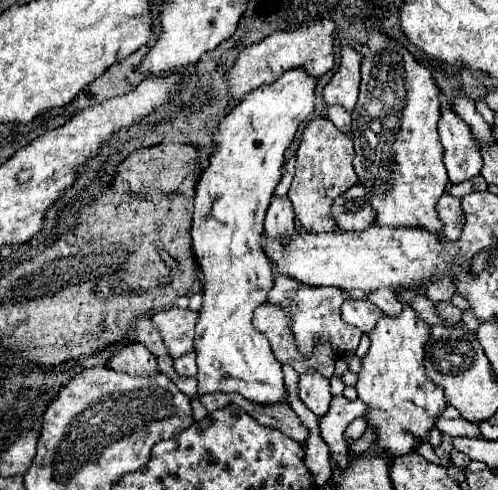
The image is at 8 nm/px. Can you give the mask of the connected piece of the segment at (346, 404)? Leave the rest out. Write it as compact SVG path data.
M334 396L334 398L332 398L330 412L320 420L322 436L324 436L326 444L330 446L330 450L336 452L336 454L332 454L332 456L338 456L338 458L340 458L340 454L346 452L342 434L344 434L346 426L348 426L354 418L362 416L364 412L366 412L366 404L364 404L364 402L348 400L348 398L344 398L344 396Z

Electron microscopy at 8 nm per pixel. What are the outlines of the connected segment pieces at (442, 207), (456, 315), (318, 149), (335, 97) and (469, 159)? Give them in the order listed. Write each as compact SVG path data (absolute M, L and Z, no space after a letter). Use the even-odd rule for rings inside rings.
M444 194L438 202L438 216L444 222L446 238L456 242L462 234L462 200Z
M446 300L446 302L440 302L438 304L438 312L446 318L446 320L450 320L450 322L456 322L456 320L460 320L460 316L464 314L460 308L456 308L454 304L452 304L452 300Z
M328 116L308 120L302 132L300 148L296 150L296 174L288 190L288 198L294 204L294 214L306 232L336 230L336 222L332 220L330 214L330 204L336 196L340 196L342 192L356 184L358 178L352 160L354 160L352 138L342 134Z
M350 46L342 48L340 66L332 76L332 80L322 90L326 104L340 104L346 110L354 108L360 86L360 62L362 56L354 48Z
M452 106L440 110L442 118L438 122L440 142L444 146L444 164L450 182L468 180L482 170L482 154L478 154L478 142L470 126L456 114Z

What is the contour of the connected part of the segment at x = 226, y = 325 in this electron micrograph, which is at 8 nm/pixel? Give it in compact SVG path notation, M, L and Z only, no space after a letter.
M288 70L272 84L260 86L244 96L244 100L220 122L214 130L214 152L208 158L208 168L202 172L196 198L194 198L194 220L192 220L192 250L198 266L204 274L204 302L198 312L194 352L198 356L198 396L210 392L238 392L246 400L260 404L274 404L284 400L284 380L280 362L270 350L264 334L258 334L252 326L252 312L274 286L272 266L260 246L264 232L264 216L272 202L274 188L280 182L280 170L284 164L284 152L294 140L294 134L304 118L314 110L314 86L316 80L304 70Z

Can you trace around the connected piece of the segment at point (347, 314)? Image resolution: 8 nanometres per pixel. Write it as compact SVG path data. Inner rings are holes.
M348 300L340 306L342 310L342 320L346 324L358 326L362 332L370 332L378 318L382 316L382 310L378 310L374 304L366 302L366 300Z

